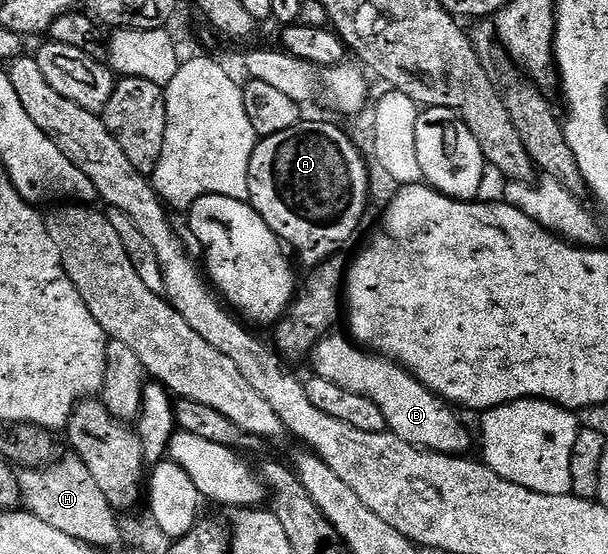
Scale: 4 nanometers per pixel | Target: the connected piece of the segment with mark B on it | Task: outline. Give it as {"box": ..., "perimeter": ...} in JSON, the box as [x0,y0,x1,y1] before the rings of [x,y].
{"box":[309,335,471,456],"perimeter":[[[335,335],[324,336],[311,351],[309,363],[315,367],[314,375],[318,379],[371,400],[373,406],[381,410],[387,431],[401,438],[401,442],[409,442],[427,452],[440,452],[443,456],[470,453],[467,451],[471,448],[471,432],[455,417],[456,409],[452,405],[439,399],[398,363],[356,346],[346,335]]]}

